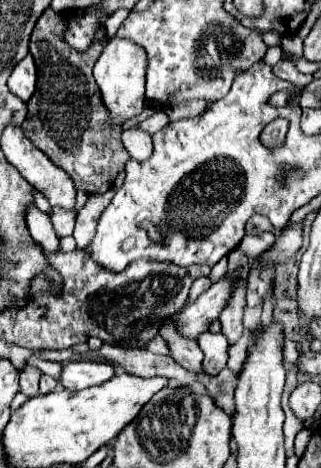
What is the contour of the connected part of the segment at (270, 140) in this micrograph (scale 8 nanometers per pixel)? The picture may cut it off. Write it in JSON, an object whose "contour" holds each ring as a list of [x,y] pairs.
{"contour":[[[277,118],[269,123],[261,133],[262,143],[269,148],[281,146],[288,130],[288,121]]]}

